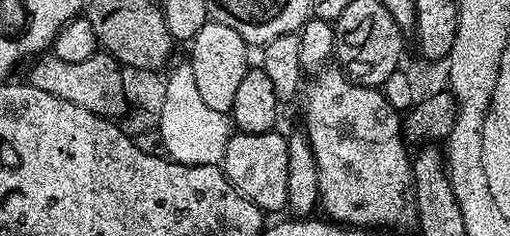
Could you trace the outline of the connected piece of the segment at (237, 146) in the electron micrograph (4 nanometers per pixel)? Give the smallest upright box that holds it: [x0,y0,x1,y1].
[222,131,290,215]

